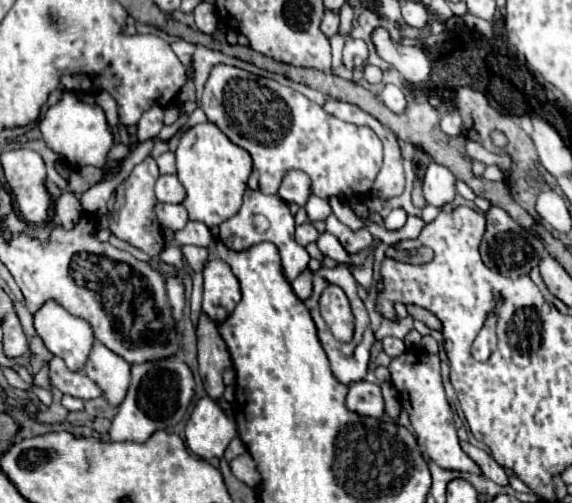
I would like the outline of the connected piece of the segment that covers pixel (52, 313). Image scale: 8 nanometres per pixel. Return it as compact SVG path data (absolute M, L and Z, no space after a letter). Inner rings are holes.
M50 298L34 314L34 328L44 346L54 356L62 358L70 370L80 370L84 366L94 344L94 334L88 322L68 314L64 306Z

